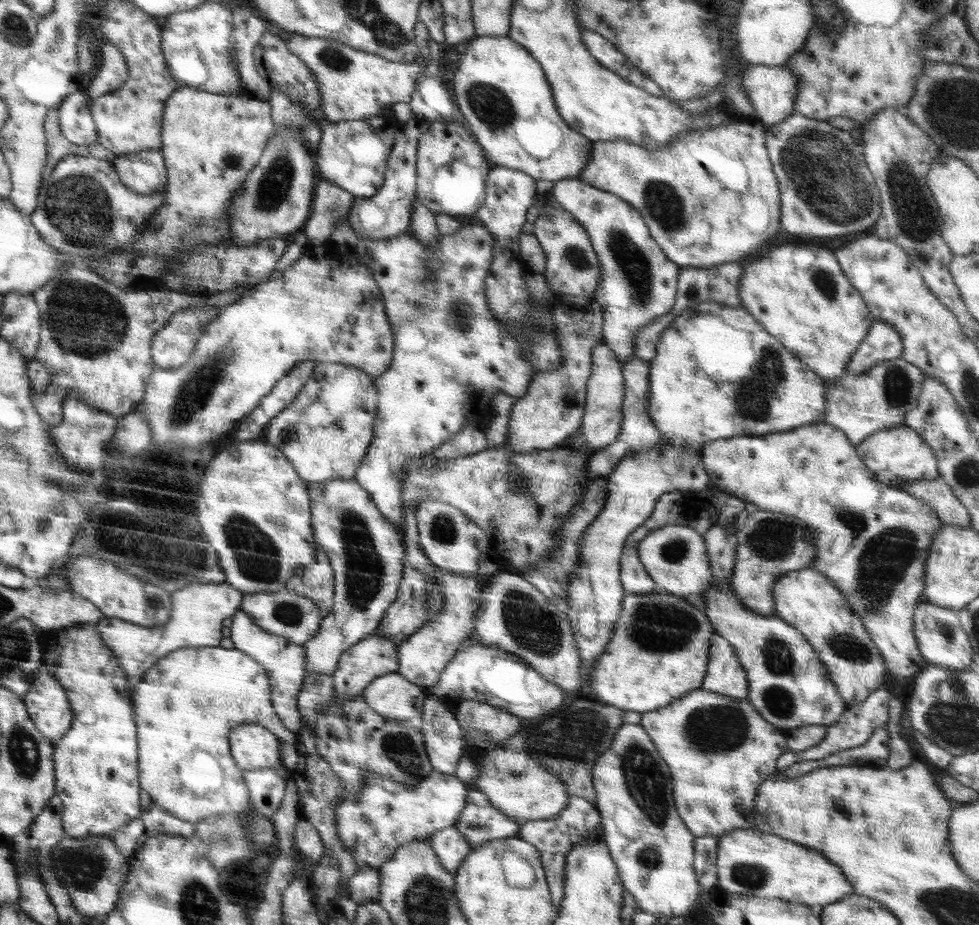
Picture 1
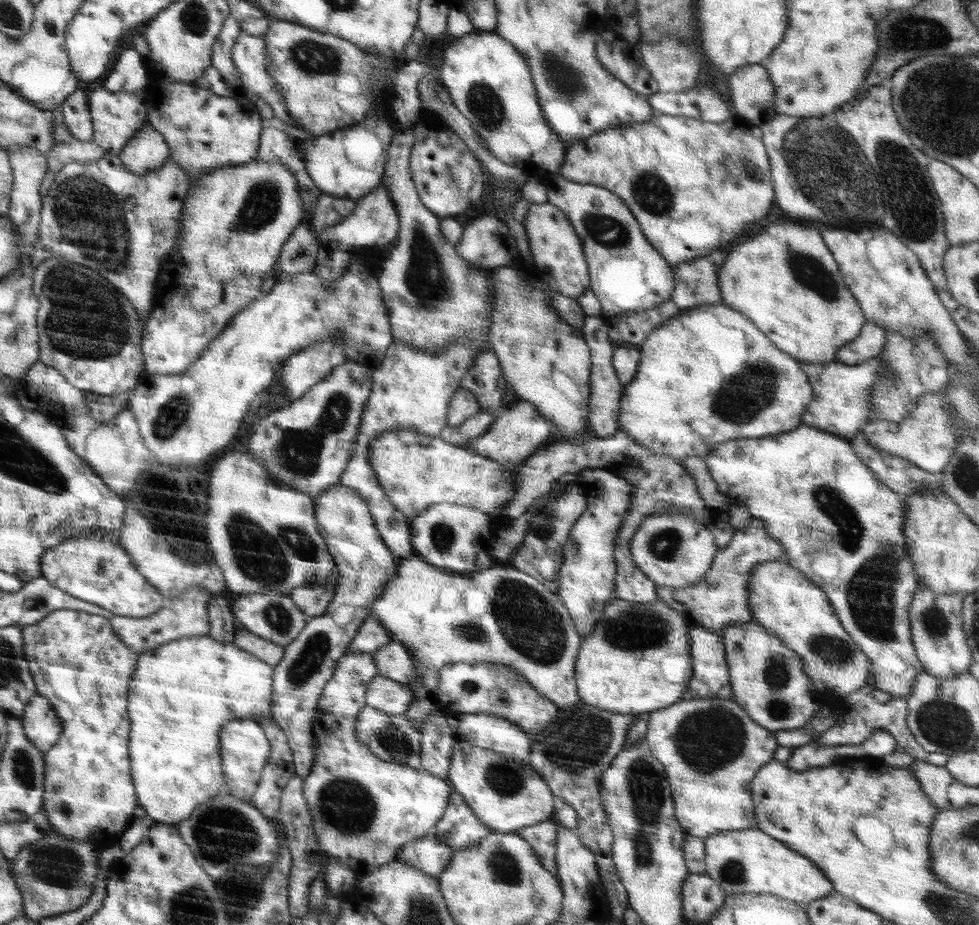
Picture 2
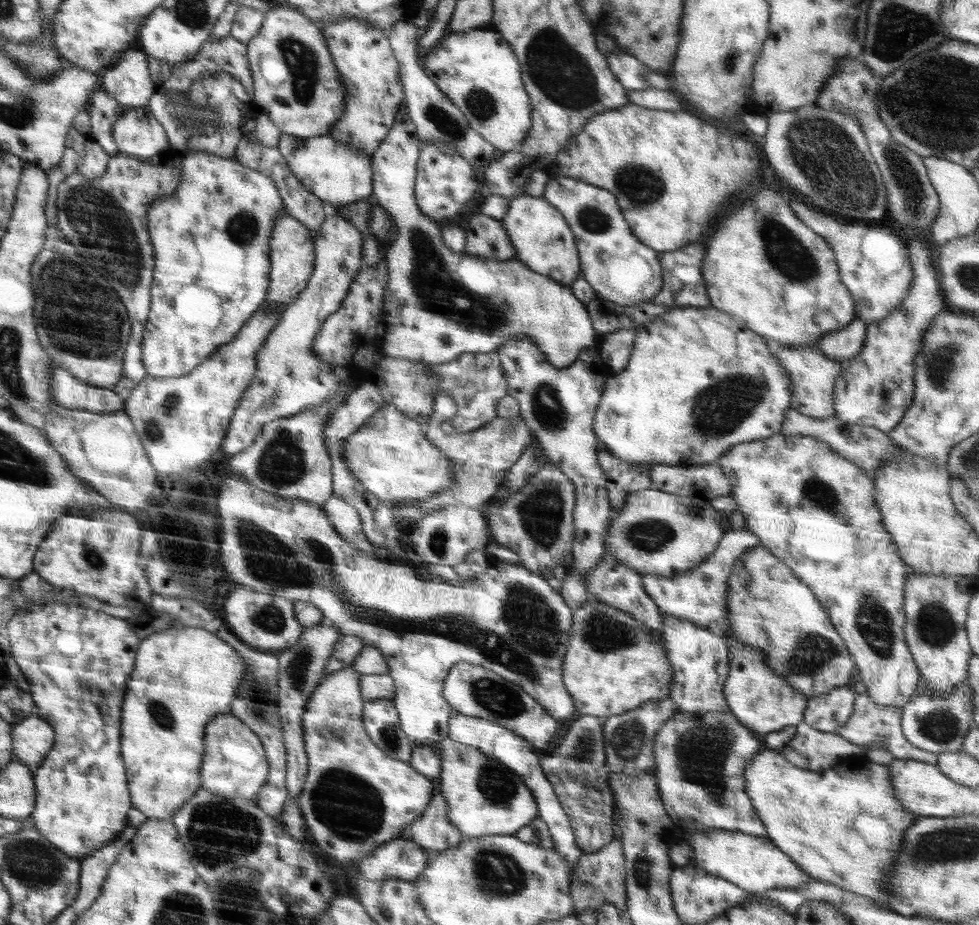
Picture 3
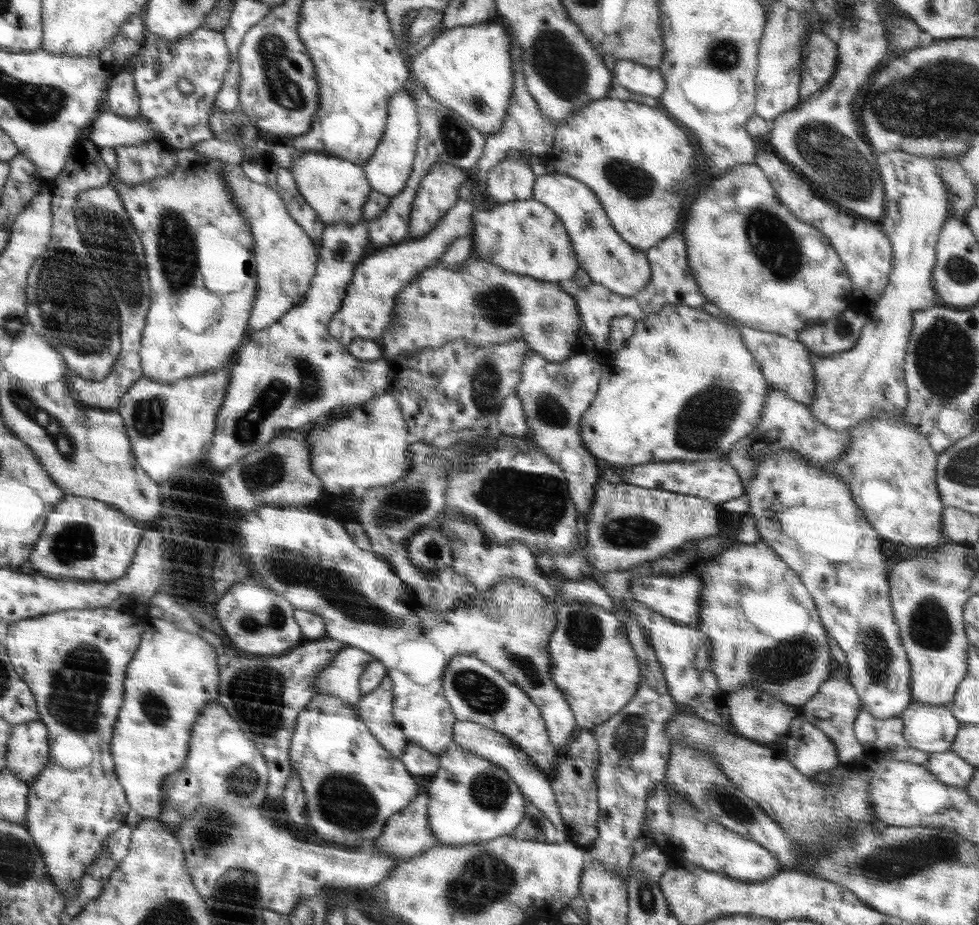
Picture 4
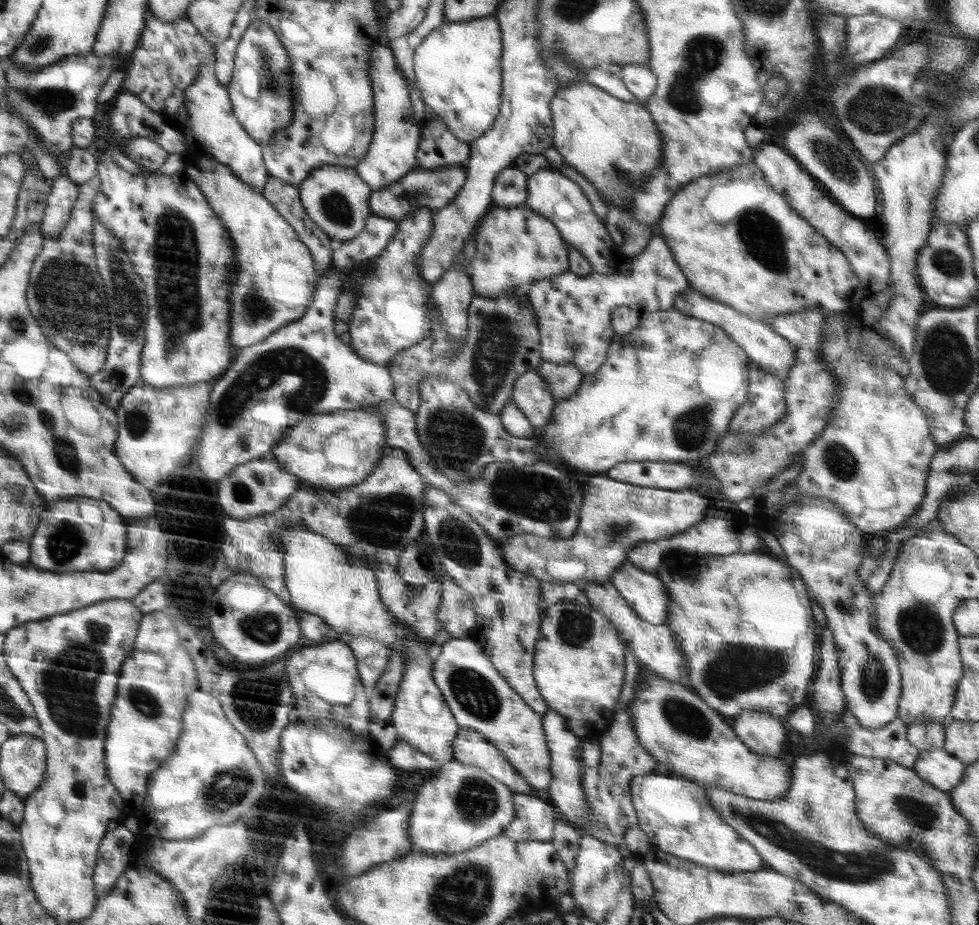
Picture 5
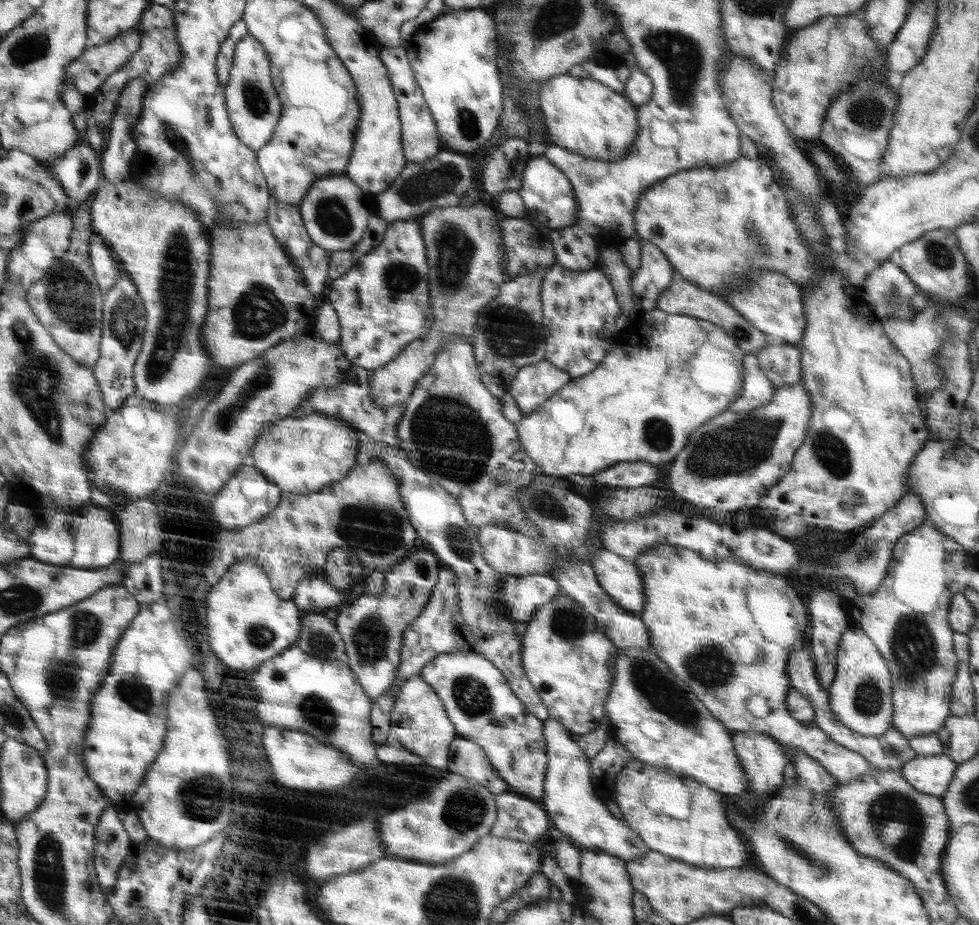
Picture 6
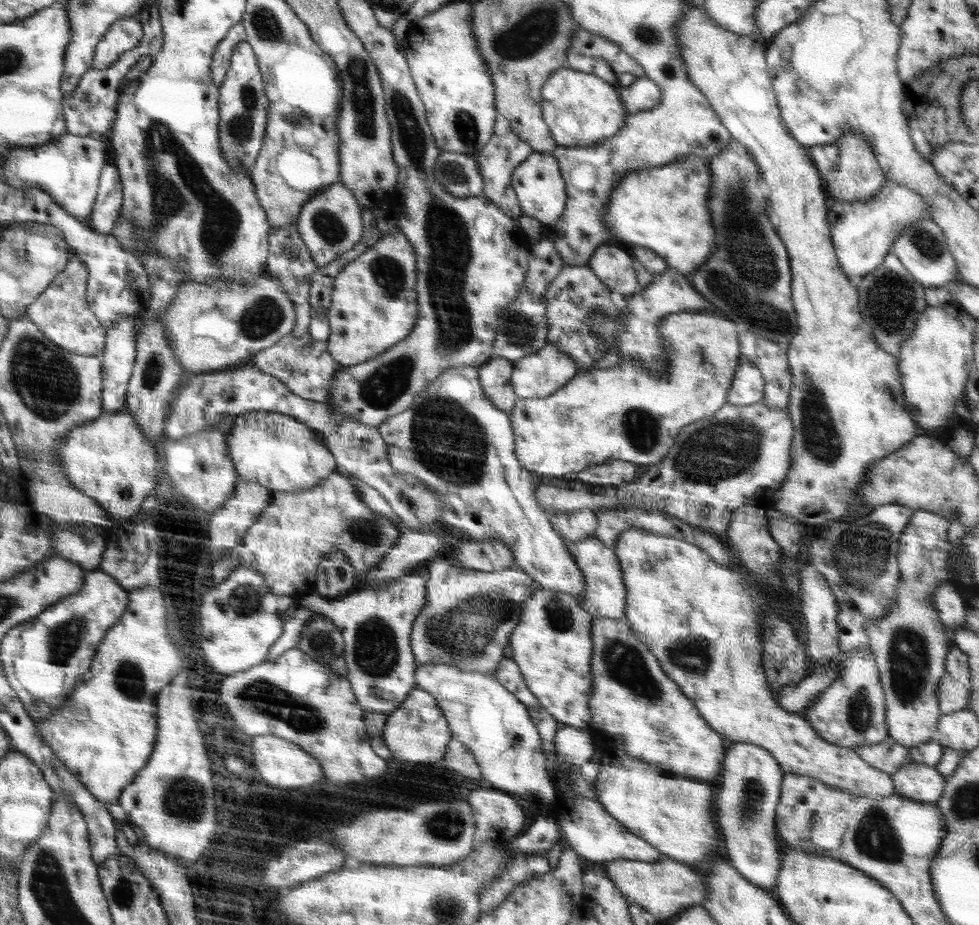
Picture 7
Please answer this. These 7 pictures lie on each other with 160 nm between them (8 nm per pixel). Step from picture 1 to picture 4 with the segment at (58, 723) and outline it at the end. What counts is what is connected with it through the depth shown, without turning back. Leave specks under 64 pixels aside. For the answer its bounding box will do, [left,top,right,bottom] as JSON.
[5,720,52,782]

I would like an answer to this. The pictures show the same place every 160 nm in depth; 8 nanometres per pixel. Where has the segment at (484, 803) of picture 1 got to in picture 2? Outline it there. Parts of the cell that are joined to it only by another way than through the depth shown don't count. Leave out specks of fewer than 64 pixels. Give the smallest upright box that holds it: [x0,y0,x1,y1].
[431,792,491,853]

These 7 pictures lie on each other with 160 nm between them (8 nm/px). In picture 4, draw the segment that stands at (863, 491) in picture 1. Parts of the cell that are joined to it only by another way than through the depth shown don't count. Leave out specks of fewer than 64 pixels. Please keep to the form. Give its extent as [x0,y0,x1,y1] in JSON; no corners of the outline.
[743,450,911,718]

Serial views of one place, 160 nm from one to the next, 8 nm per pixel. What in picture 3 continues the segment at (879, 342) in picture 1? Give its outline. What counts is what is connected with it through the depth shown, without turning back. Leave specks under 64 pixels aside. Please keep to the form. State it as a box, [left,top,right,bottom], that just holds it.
[816,318,867,363]

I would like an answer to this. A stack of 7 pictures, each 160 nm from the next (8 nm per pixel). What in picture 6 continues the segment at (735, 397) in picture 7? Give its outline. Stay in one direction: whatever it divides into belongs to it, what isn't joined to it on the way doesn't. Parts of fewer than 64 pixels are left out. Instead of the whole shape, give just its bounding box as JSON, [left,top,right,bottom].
[730,353,776,412]

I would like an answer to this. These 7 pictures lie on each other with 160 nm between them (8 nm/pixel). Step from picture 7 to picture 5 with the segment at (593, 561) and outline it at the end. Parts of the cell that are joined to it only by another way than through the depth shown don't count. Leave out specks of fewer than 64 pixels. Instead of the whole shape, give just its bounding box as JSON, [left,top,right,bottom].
[609,561,669,624]

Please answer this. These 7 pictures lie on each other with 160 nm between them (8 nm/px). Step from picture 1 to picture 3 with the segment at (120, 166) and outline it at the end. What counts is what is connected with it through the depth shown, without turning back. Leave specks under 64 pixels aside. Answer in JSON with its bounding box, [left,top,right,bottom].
[113,104,172,160]

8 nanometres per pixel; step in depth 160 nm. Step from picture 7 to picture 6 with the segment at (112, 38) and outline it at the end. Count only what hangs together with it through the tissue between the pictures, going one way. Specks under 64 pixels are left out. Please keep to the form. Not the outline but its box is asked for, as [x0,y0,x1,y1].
[59,28,142,99]

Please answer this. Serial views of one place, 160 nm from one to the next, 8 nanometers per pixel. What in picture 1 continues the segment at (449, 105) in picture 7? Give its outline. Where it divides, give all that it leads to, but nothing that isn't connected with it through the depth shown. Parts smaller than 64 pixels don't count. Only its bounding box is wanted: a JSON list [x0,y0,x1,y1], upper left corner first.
[454,36,593,183]

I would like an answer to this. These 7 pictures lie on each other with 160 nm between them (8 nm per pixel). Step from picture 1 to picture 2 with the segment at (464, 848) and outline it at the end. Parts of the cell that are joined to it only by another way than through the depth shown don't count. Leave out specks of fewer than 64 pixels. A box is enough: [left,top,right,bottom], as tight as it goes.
[395,834,454,876]

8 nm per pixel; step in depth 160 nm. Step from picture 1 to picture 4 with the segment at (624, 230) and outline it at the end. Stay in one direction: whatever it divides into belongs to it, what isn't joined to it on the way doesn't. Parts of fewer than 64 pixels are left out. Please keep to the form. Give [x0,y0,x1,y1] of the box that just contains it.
[531,171,650,296]

